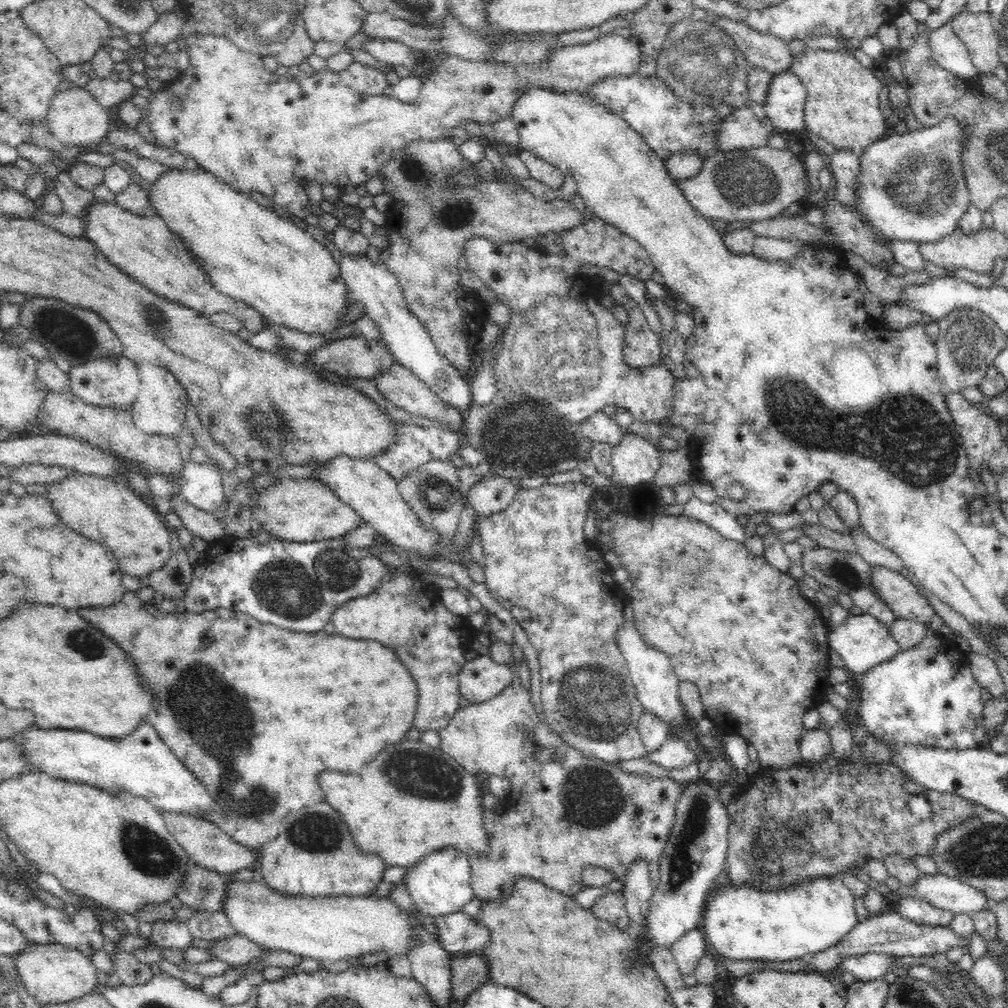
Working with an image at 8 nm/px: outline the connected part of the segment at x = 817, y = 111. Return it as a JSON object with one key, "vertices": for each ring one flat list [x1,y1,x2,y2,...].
{"vertices":[[806,47,802,55,793,56,787,71,794,72,807,88,807,99,804,105,805,128,833,144,836,149,848,149,856,156,860,156,870,144,890,134,888,132,890,124,886,126,886,120,878,108,882,81,878,79,878,75,874,75,872,68,864,67,854,55,846,56,838,51]]}

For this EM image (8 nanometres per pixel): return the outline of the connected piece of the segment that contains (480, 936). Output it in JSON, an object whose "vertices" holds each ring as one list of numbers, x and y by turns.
{"vertices":[[463,912,434,918,438,943,452,954,481,954,492,942,492,933,479,921]]}

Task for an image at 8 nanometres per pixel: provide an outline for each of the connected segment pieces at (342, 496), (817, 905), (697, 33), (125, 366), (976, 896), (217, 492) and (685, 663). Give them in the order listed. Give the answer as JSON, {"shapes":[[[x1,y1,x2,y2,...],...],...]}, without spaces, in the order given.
{"shapes":[[[338,456,336,460,328,464,310,464,310,468,316,472,314,476,316,481,331,488,340,500,359,513,363,522,373,526,375,532,381,534,390,544,402,546,406,550,418,550,426,556,446,552,446,546,436,544,436,534,430,530,424,530,422,528,424,524,418,524,418,516,411,511,410,505,401,497,398,483,373,460,354,460,349,459,348,456]],[[824,877,812,879,808,883,780,891,760,891,756,887,732,886,725,878,717,886,716,892,707,896,707,904,703,912,704,936,708,947,721,957,734,960,778,961,794,960,803,956,813,956,817,952,840,943,858,923,854,913,855,895,844,885,840,878]],[[692,18,681,20,673,24,666,35,656,61,655,75,672,89,674,95,690,107,716,108,720,104,728,104,728,108,752,108,752,99,748,94,749,70,752,67,745,59,744,53,736,48,733,37,728,36,725,30,711,24,708,20,695,20]],[[124,355,100,357,84,364,71,367,67,373,70,378,71,393,80,397,86,404,97,407,116,407,131,410,139,394,139,373,132,359]],[[945,874,920,875,914,884,902,884,896,891,891,892,888,902,891,906,904,896,921,898,940,910,954,914,974,914,982,911,984,906,991,907,987,896,978,888,964,884,962,880]],[[187,463,179,476,179,496,196,508,213,514,227,500,222,488,224,471,217,464]],[[612,508,608,516,604,516,602,527,608,528,612,543,614,543,612,551,619,557,621,566,629,572,630,579,633,581,628,603,632,604,634,609,633,623,642,635,644,643,664,652,677,678,682,682,692,682,698,688,705,715,715,726,726,734,737,733,753,745,757,750,757,760,761,766,788,768,790,765,800,764,803,758,799,751,799,738,804,732,804,713,810,709,816,709,827,700,826,694,830,690,829,668,831,665,828,652,830,628,826,626,819,606,802,595,798,588,799,580,787,572,776,569,768,563,764,554,758,556,756,552,749,551,744,543,728,540,703,522,698,522,681,513,679,516,668,516,668,512,656,512,656,516,636,516,636,512,624,512,624,508]]]}

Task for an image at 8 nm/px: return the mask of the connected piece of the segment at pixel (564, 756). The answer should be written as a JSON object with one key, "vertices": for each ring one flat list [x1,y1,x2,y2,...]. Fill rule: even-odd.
{"vertices":[[519,677,512,679,512,684,491,700,460,707,448,727,438,731,438,747,473,773,484,794,487,792,484,782,487,775,508,777,511,782,512,806,506,814,483,810,484,828,491,845,487,855,467,855,471,887,481,901,506,898,513,891,518,877,540,881,548,888,572,897,585,886,580,874,586,866,610,870,615,880,624,882,628,867,637,860,658,861,672,832,677,801,684,793,684,784,672,782,669,777,660,780,650,778,650,775,632,776,620,772,612,762,584,756,552,730,550,724,546,724,545,716,537,713,530,702,530,690,520,684]]}

